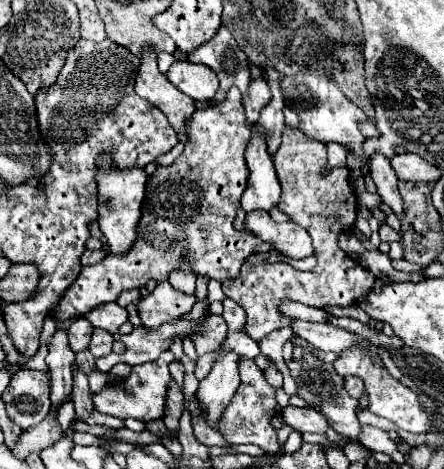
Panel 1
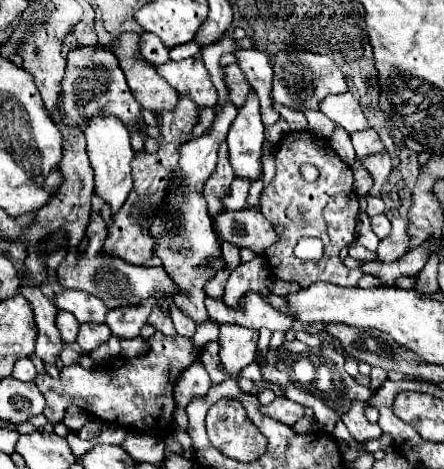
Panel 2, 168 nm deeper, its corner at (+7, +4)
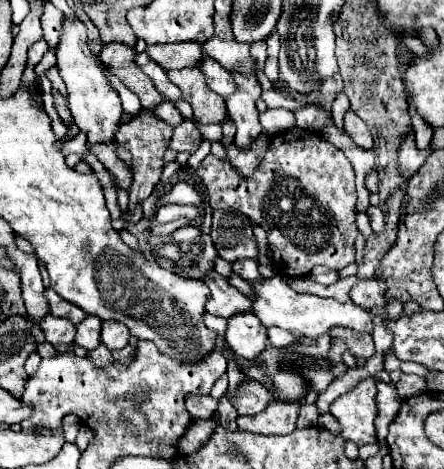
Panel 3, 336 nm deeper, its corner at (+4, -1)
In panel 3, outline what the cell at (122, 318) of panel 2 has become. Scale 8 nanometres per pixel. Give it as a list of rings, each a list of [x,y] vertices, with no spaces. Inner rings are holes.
[[[104,321],[102,323],[102,343],[108,347],[108,349],[122,349],[128,345],[128,339],[130,339],[130,329],[124,325],[124,323],[118,323],[118,321]]]

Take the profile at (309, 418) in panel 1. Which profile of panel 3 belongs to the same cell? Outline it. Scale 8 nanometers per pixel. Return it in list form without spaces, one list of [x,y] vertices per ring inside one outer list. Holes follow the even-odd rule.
[[[272,399],[262,413],[238,417],[236,423],[240,429],[252,431],[252,433],[288,435],[296,429],[296,419],[298,419],[300,407],[302,407],[302,403],[298,399],[294,399],[294,401]]]

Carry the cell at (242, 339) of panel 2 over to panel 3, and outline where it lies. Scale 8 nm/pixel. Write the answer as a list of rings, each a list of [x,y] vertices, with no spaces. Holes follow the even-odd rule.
[[[252,313],[234,315],[232,319],[228,319],[226,341],[238,355],[242,355],[246,359],[254,359],[268,345],[266,327]]]

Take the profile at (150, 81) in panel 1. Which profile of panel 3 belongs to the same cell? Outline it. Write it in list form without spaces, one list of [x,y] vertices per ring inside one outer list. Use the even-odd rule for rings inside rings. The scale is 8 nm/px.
[[[106,43],[100,53],[100,59],[110,67],[110,71],[140,97],[142,107],[156,109],[164,99],[156,91],[152,79],[136,65],[134,57],[136,51],[124,43]]]

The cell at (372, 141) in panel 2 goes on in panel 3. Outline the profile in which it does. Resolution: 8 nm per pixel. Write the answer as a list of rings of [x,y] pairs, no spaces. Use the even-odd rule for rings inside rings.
[[[348,111],[344,115],[344,129],[346,133],[352,137],[352,141],[364,149],[372,149],[374,147],[374,137],[370,133],[370,129],[366,127],[366,123],[354,113],[354,111]]]

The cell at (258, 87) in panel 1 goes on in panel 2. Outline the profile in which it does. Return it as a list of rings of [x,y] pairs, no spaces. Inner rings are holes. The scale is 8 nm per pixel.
[[[229,64],[229,66],[223,68],[223,74],[225,74],[225,84],[229,88],[231,102],[235,106],[243,106],[243,102],[247,98],[247,92],[249,92],[249,84],[247,84],[245,76],[241,74],[239,66],[237,64]]]

